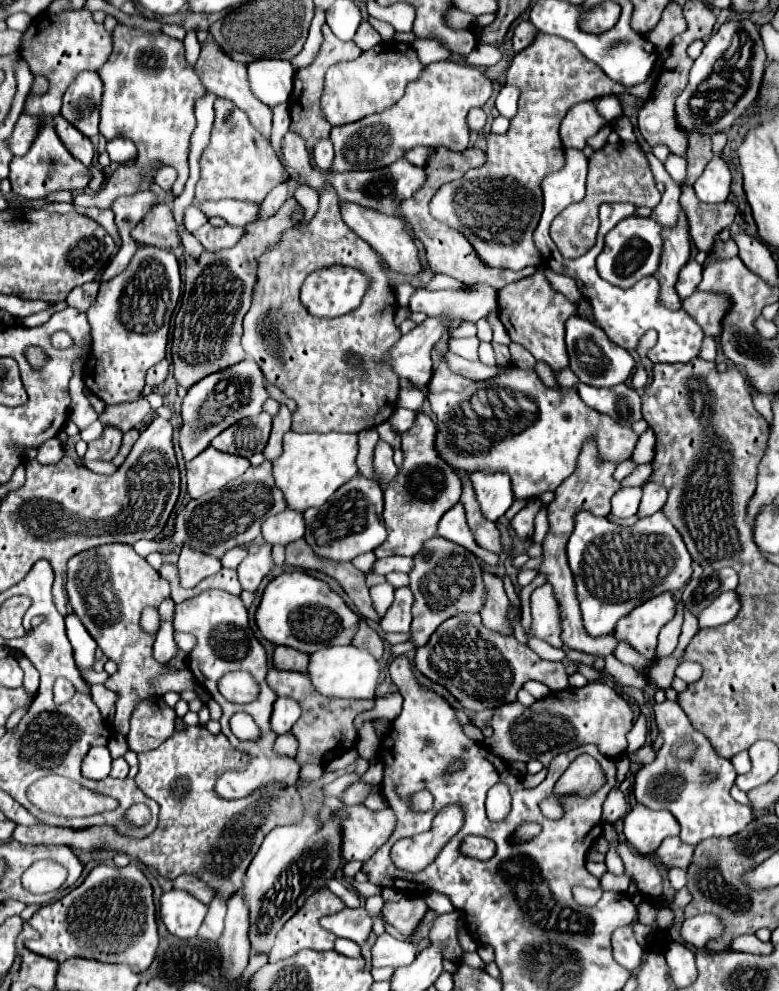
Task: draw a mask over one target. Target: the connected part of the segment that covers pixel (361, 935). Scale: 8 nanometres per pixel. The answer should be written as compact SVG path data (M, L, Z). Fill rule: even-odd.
M343 908L339 914L331 914L331 916L323 916L321 924L331 932L337 934L337 938L347 938L357 942L361 948L365 948L367 944L367 936L373 928L373 920L371 916L365 912L357 912L353 908Z

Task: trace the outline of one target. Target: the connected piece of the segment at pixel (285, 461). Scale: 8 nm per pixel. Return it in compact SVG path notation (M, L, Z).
M289 430L283 438L283 454L273 460L273 478L287 500L287 508L305 512L311 506L321 506L339 486L357 476L357 436L341 432L309 432L299 434Z

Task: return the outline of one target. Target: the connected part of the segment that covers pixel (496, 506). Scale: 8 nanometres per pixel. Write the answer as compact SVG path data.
M475 472L471 474L471 486L475 490L481 512L491 522L501 518L507 512L507 508L513 504L511 480L503 472L495 472L495 474Z

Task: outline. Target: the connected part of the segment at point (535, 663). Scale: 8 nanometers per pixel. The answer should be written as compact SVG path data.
M455 614L431 634L423 648L417 648L413 658L415 668L429 680L445 686L461 704L473 712L497 708L517 700L517 690L527 680L537 680L549 686L551 692L567 690L567 672L561 662L539 658L531 648L521 644L515 634L495 634L483 626L479 614Z

